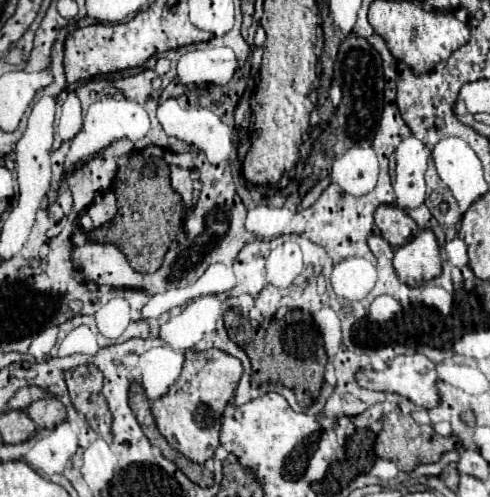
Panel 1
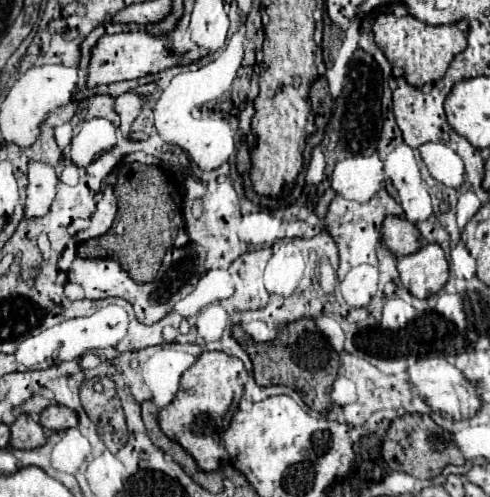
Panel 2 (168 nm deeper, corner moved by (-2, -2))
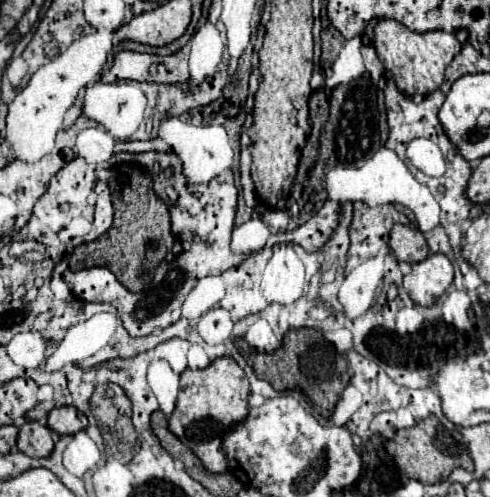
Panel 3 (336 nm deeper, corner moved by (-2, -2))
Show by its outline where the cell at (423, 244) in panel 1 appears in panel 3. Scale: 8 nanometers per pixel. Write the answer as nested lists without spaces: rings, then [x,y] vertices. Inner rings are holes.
[[[432,253],[428,259],[414,263],[412,273],[404,277],[404,289],[416,305],[430,307],[452,285],[454,269],[446,255]]]

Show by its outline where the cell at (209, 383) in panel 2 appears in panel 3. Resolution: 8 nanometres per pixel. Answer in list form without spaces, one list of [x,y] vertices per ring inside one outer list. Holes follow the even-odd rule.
[[[232,357],[214,359],[210,363],[210,367],[206,367],[206,369],[196,369],[196,371],[194,369],[186,369],[180,375],[180,395],[178,395],[178,401],[176,401],[176,409],[174,409],[172,417],[168,419],[170,431],[188,449],[192,449],[192,453],[204,463],[204,467],[210,473],[224,473],[228,469],[226,455],[224,455],[224,449],[222,449],[222,439],[228,435],[228,431],[236,423],[242,423],[242,419],[246,419],[246,415],[248,415],[248,393],[250,393],[250,387],[248,387],[246,373],[240,369],[240,365]]]

